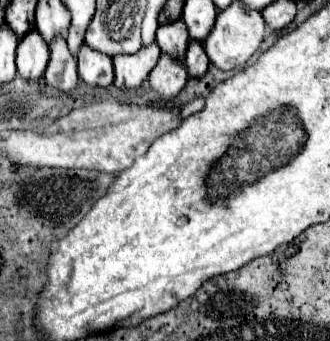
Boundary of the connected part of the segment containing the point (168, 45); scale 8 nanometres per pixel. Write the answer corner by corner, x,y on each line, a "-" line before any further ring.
184,21
168,25
160,25
156,31
156,43
162,53
170,55
176,61
184,61
186,49
188,49
188,31
184,31

